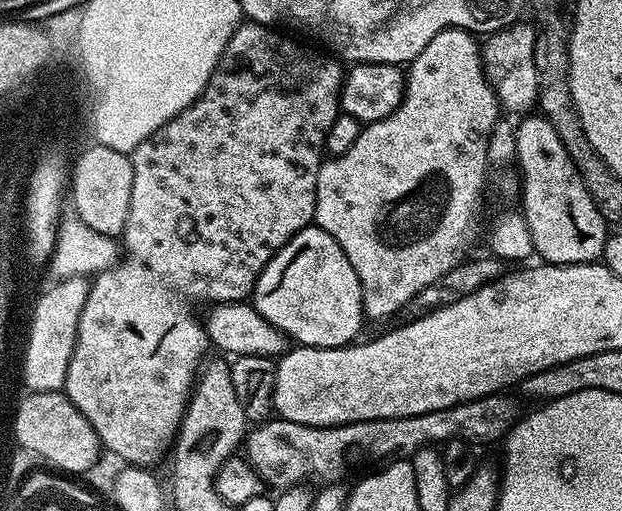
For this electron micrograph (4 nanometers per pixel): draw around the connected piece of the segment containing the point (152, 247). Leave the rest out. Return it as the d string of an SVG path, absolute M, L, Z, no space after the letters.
M243 21L236 28L236 32L228 40L224 48L218 67L212 72L204 92L184 112L177 114L172 121L164 124L155 134L148 136L129 155L132 164L132 196L128 207L126 229L123 231L120 242L124 247L124 257L117 266L105 270L90 282L88 300L84 300L84 310L80 312L78 331L74 341L72 360L68 364L68 376L64 393L67 398L76 404L78 411L86 417L88 424L96 432L99 443L106 446L122 462L150 468L153 462L162 458L162 453L171 449L175 441L178 427L186 415L186 406L190 403L190 394L194 390L194 383L199 369L207 357L208 339L206 327L194 315L193 302L217 304L220 302L245 302L254 293L254 285L264 272L264 264L272 260L272 256L296 232L314 222L316 212L316 176L320 172L324 161L324 147L328 128L338 119L340 113L340 99L342 97L342 79L344 66L339 59L329 53L317 54L314 50L305 50L297 46L290 38L278 34L277 29L262 26L259 22Z

